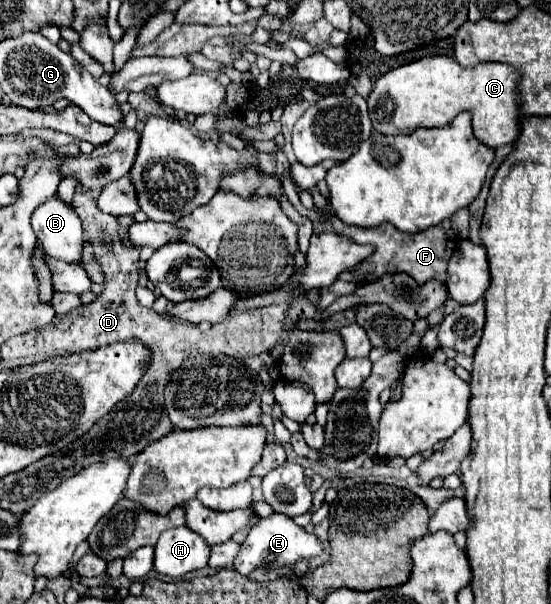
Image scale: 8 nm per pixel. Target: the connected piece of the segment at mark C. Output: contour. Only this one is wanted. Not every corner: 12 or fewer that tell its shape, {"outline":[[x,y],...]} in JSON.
{"outline":[[451,57],[397,67],[373,85],[383,135],[443,127],[469,111],[475,137],[519,135],[517,71]]}

